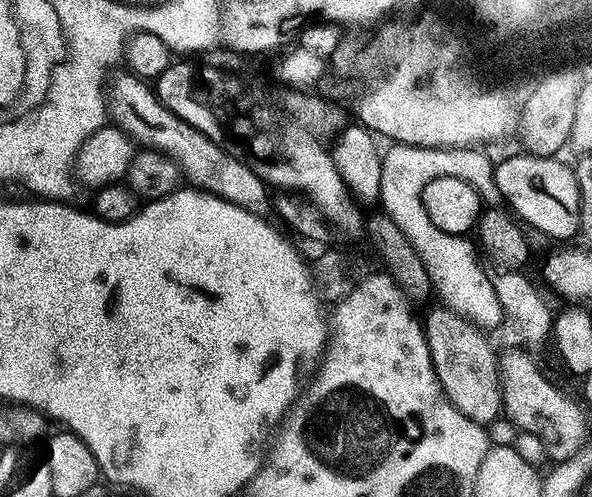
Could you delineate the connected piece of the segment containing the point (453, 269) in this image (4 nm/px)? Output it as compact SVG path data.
M391 143L383 151L381 162L381 190L379 201L383 211L394 221L402 234L406 235L407 240L414 246L415 253L422 258L423 265L426 266L427 273L430 274L433 289L437 297L442 298L441 303L459 313L471 321L476 327L482 330L489 330L503 321L504 315L496 292L489 280L487 269L482 268L476 254L478 252L475 243L466 236L452 236L441 231L434 226L430 216L422 206L421 192L434 178L462 178L462 182L473 186L482 187L482 200L485 205L496 206L501 203L502 197L496 185L496 164L494 160L484 154L484 150L477 147L458 147L458 148L430 148L414 147L412 144Z

